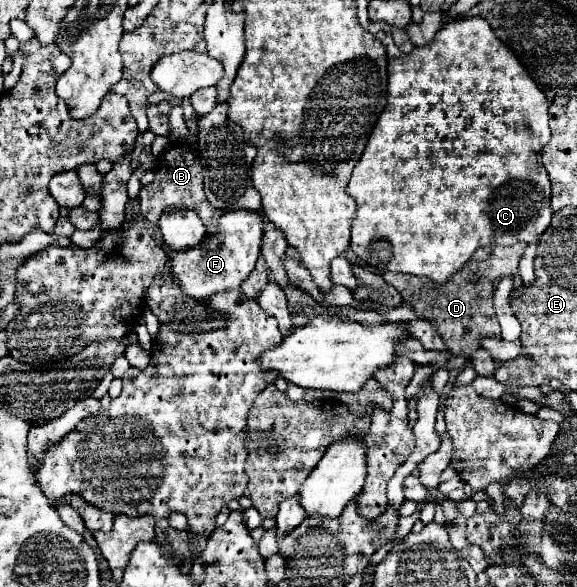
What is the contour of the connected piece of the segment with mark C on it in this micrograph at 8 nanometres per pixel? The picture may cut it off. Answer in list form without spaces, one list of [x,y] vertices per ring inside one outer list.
[[[481,17],[457,18],[455,22],[447,22],[441,26],[441,30],[435,34],[435,38],[427,46],[413,48],[411,54],[403,54],[393,38],[391,28],[385,30],[383,46],[387,50],[387,72],[389,72],[389,88],[387,88],[387,106],[381,112],[367,148],[357,162],[353,176],[347,184],[347,194],[355,198],[357,212],[351,220],[351,250],[363,260],[365,266],[373,268],[377,274],[389,272],[403,272],[413,276],[425,276],[431,278],[437,284],[443,284],[449,278],[467,264],[467,260],[473,256],[473,252],[479,246],[499,244],[499,246],[511,246],[515,242],[537,242],[543,230],[551,222],[551,182],[549,176],[541,164],[541,150],[549,142],[549,112],[547,112],[547,98],[531,80],[529,72],[523,68],[523,64],[517,60],[517,56],[493,34],[489,22]]]

